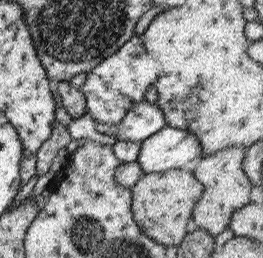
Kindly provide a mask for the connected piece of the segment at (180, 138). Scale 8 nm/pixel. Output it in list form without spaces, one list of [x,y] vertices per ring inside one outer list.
[[[164,125],[140,142],[135,160],[143,174],[179,169],[200,154],[193,134]]]

